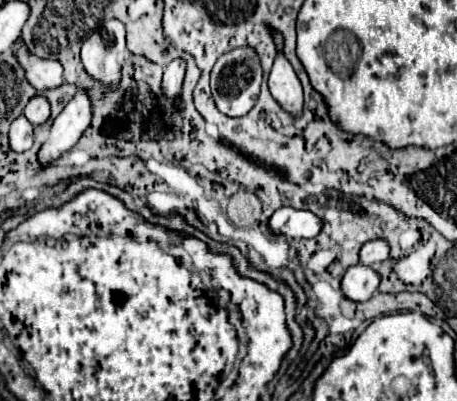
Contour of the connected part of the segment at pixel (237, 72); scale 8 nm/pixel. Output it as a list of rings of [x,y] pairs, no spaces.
[[[249,45],[235,47],[235,49],[223,53],[211,71],[211,93],[213,93],[213,99],[219,107],[219,111],[223,111],[225,115],[231,115],[231,117],[247,115],[251,111],[251,107],[257,103],[261,79],[263,79],[261,59],[253,47],[249,47]]]

